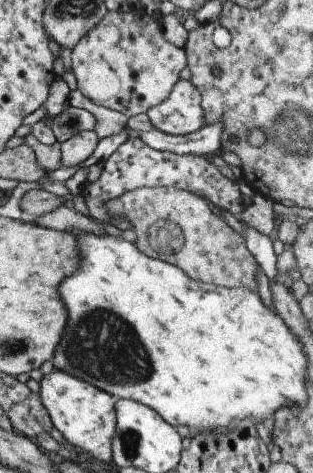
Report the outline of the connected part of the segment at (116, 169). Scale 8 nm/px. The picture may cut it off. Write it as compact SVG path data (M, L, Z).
M128 131L128 137L114 152L101 163L101 172L94 184L85 184L82 188L82 199L88 214L103 224L109 224L119 230L130 230L130 222L120 216L106 214L104 202L122 196L134 188L174 187L182 189L210 202L213 206L225 212L238 216L242 209L242 194L234 180L221 175L218 169L203 156L194 154L177 155L171 152L152 149L146 146L138 136L140 131Z

